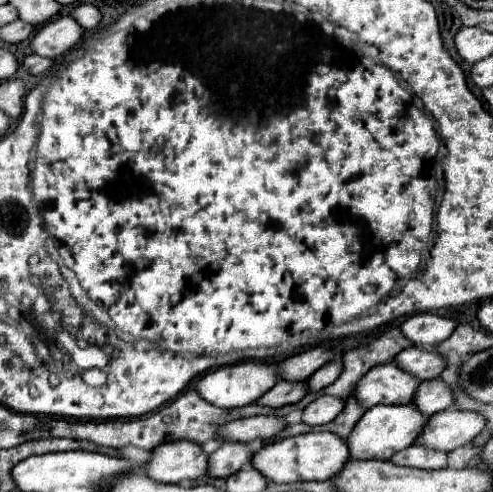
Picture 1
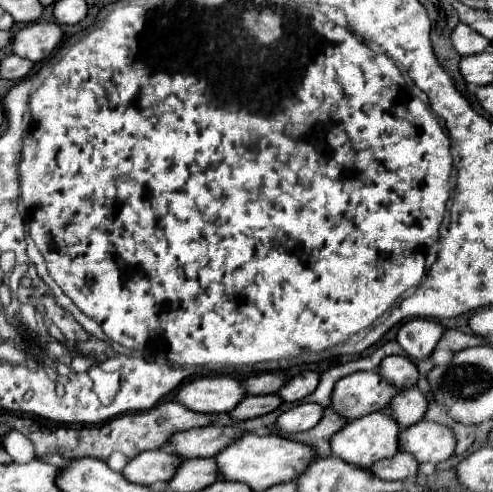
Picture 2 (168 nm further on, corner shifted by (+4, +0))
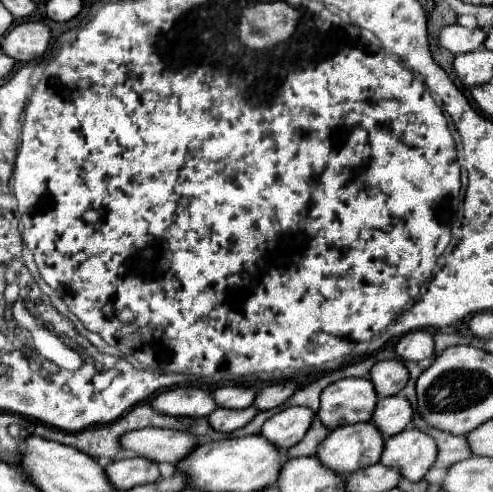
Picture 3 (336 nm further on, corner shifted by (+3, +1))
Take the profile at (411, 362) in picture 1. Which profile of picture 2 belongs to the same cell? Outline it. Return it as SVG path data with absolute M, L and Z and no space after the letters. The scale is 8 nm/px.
M389 355L383 359L383 377L399 389L409 389L417 385L419 369L409 357Z

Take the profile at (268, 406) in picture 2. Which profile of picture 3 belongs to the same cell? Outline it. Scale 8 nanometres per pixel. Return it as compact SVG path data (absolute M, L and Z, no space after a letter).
M250 406L246 410L224 410L224 408L216 408L210 416L208 422L214 430L218 432L232 432L236 428L246 426L254 416L256 416L256 408Z

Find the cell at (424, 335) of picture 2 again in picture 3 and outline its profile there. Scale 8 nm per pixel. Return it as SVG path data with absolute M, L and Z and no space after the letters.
M426 330L408 332L396 344L396 354L400 360L422 360L434 356L434 338Z

